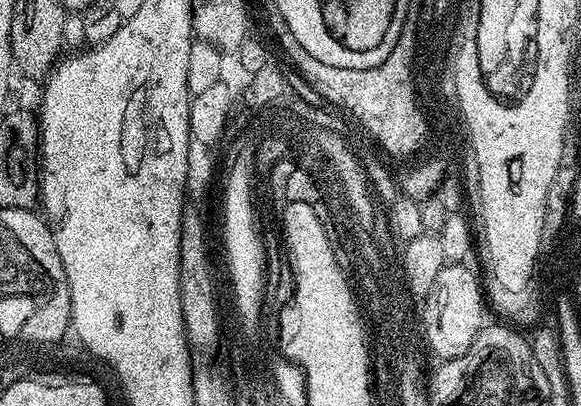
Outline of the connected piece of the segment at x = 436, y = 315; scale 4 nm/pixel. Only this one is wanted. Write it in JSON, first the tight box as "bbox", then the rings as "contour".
{"bbox":[423,263,486,361],"contour":[[[464,263],[445,264],[444,269],[438,271],[438,279],[424,305],[423,340],[440,361],[449,361],[458,355],[466,355],[466,351],[470,351],[470,343],[474,343],[474,339],[486,324],[486,293],[477,270],[475,273],[474,270],[467,269],[468,267]]]}

